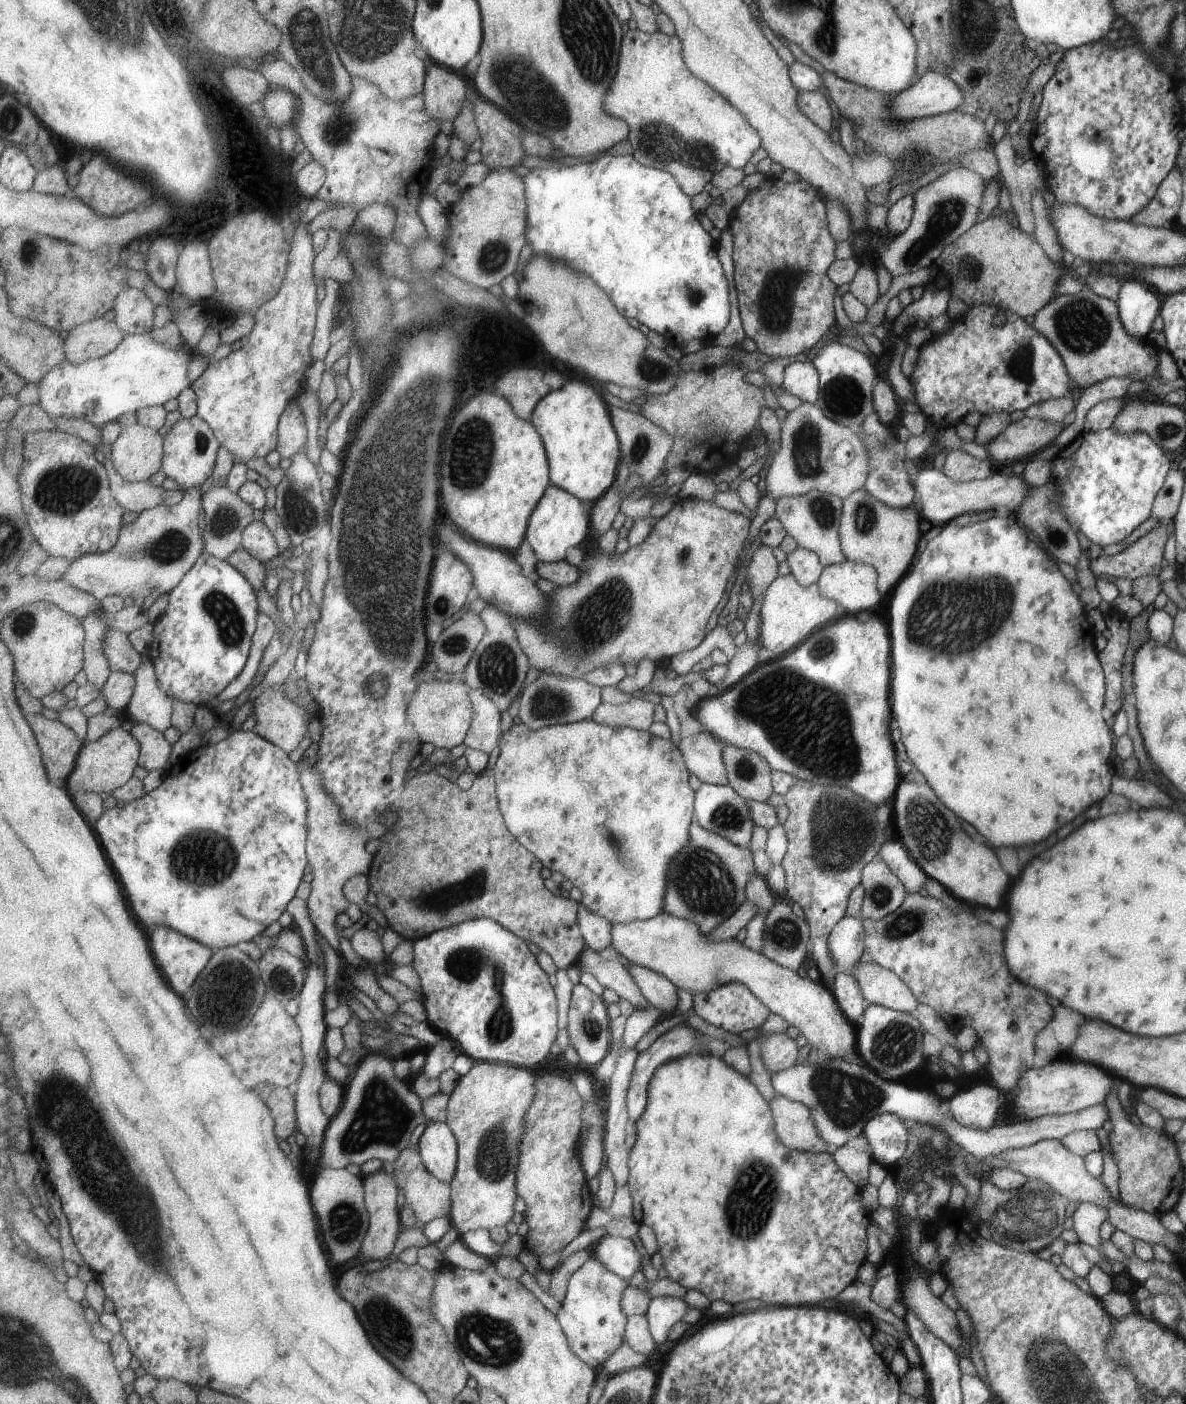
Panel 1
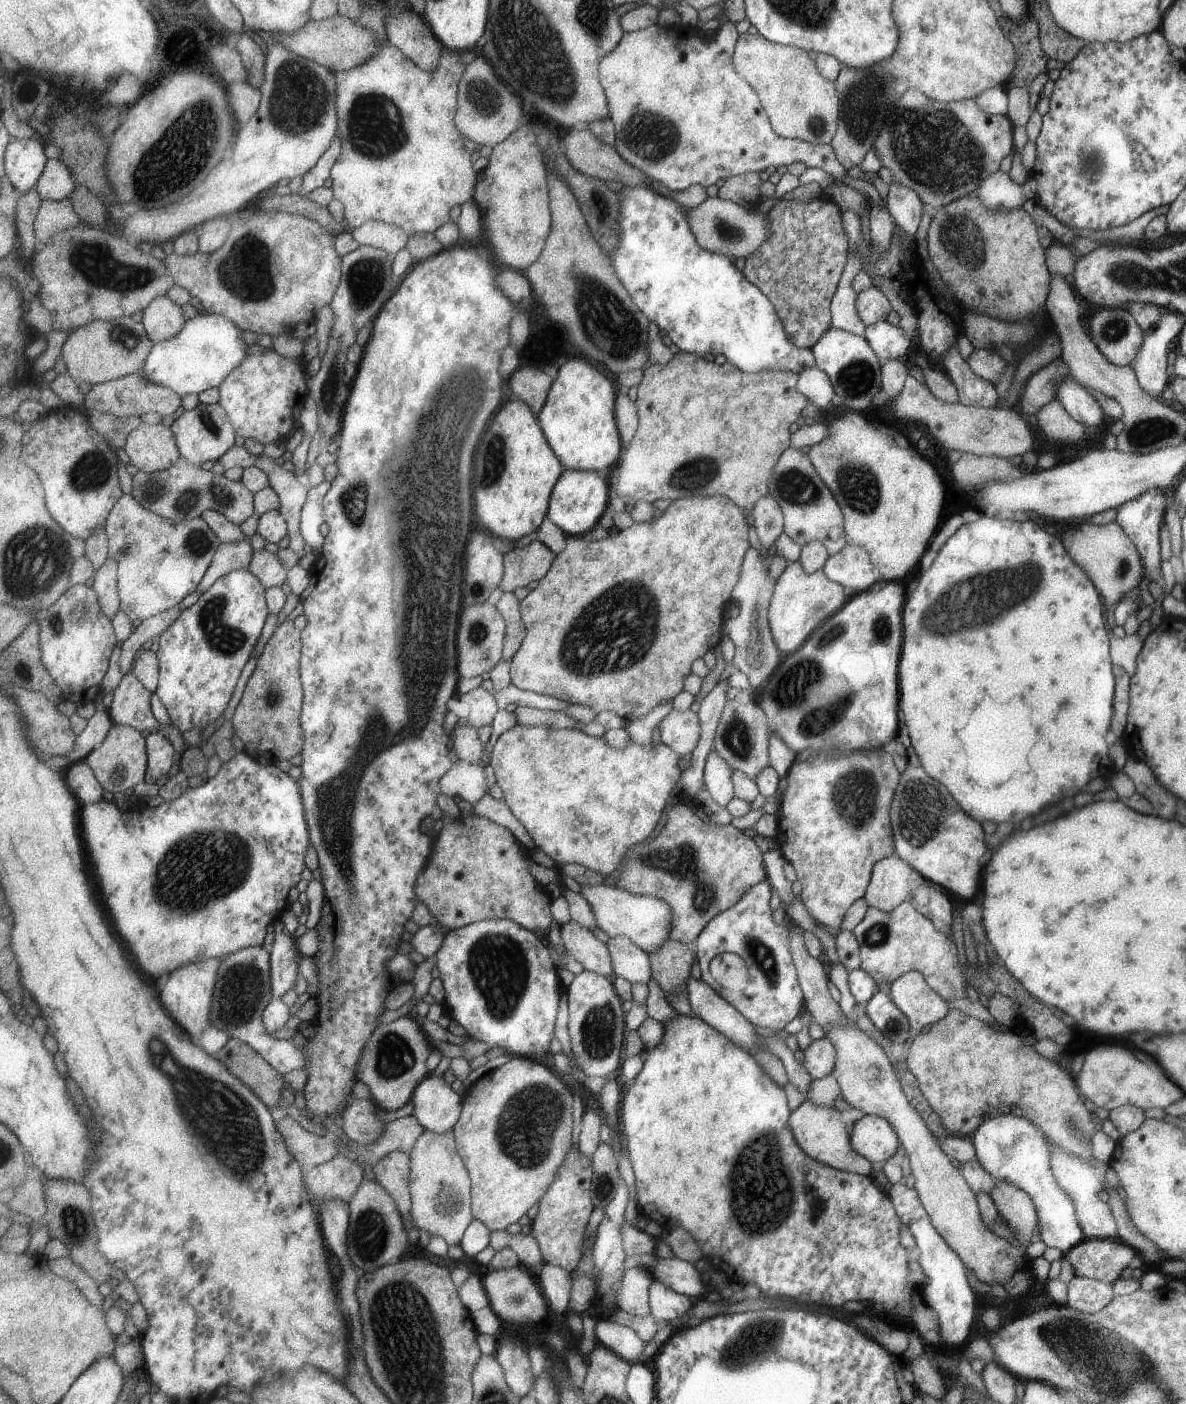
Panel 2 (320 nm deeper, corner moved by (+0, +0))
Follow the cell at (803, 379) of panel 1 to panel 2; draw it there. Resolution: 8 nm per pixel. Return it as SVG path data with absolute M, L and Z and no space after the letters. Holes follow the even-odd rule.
M816 366L809 367L798 374L796 389L809 403L824 409L831 401L835 401L834 390L827 375Z

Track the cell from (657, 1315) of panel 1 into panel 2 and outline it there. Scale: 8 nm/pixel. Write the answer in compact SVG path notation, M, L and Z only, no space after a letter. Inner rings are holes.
M655 1279L650 1288L652 1315L661 1323L669 1323L681 1318L692 1306L689 1296L678 1293L669 1285Z

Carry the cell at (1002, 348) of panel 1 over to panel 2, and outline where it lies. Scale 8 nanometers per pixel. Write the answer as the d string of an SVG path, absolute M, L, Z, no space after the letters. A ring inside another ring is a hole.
M1071 376L1056 386L1056 398L1065 412L1075 422L1085 427L1103 424L1103 411L1100 403L1095 402L1093 394L1087 394L1087 388L1079 385Z

